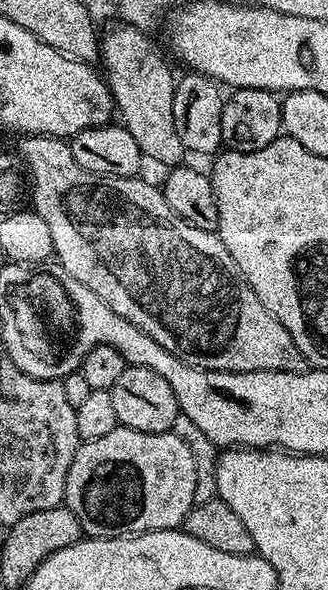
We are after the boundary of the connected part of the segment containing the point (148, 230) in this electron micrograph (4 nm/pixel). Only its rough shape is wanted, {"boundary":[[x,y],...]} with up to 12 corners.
{"boundary":[[23,135],[61,271],[183,364],[307,371],[218,233]]}

